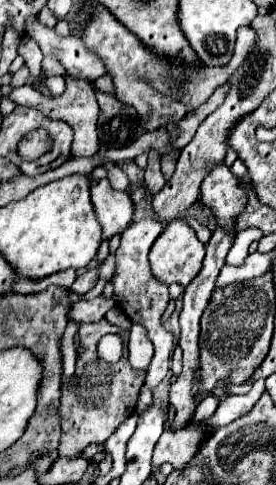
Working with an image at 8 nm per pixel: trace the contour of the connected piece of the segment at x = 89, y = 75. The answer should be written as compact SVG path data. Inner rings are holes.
M30 19L26 27L26 35L36 39L42 53L56 55L58 61L64 65L66 73L74 79L94 81L108 73L104 61L92 53L80 39L76 37L58 37L54 29L42 27L38 19Z

